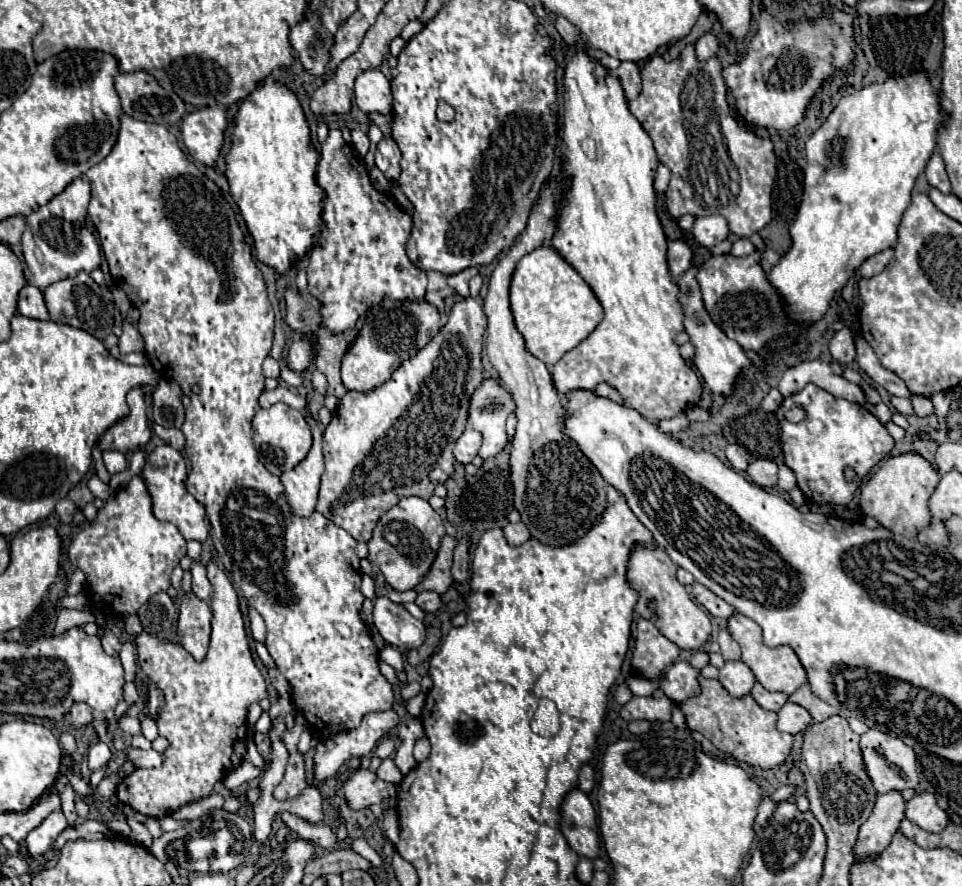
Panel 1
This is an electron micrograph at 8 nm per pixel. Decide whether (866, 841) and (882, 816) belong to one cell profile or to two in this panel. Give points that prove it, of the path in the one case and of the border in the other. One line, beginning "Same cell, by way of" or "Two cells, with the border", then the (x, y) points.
Same cell, by way of (870, 842)

